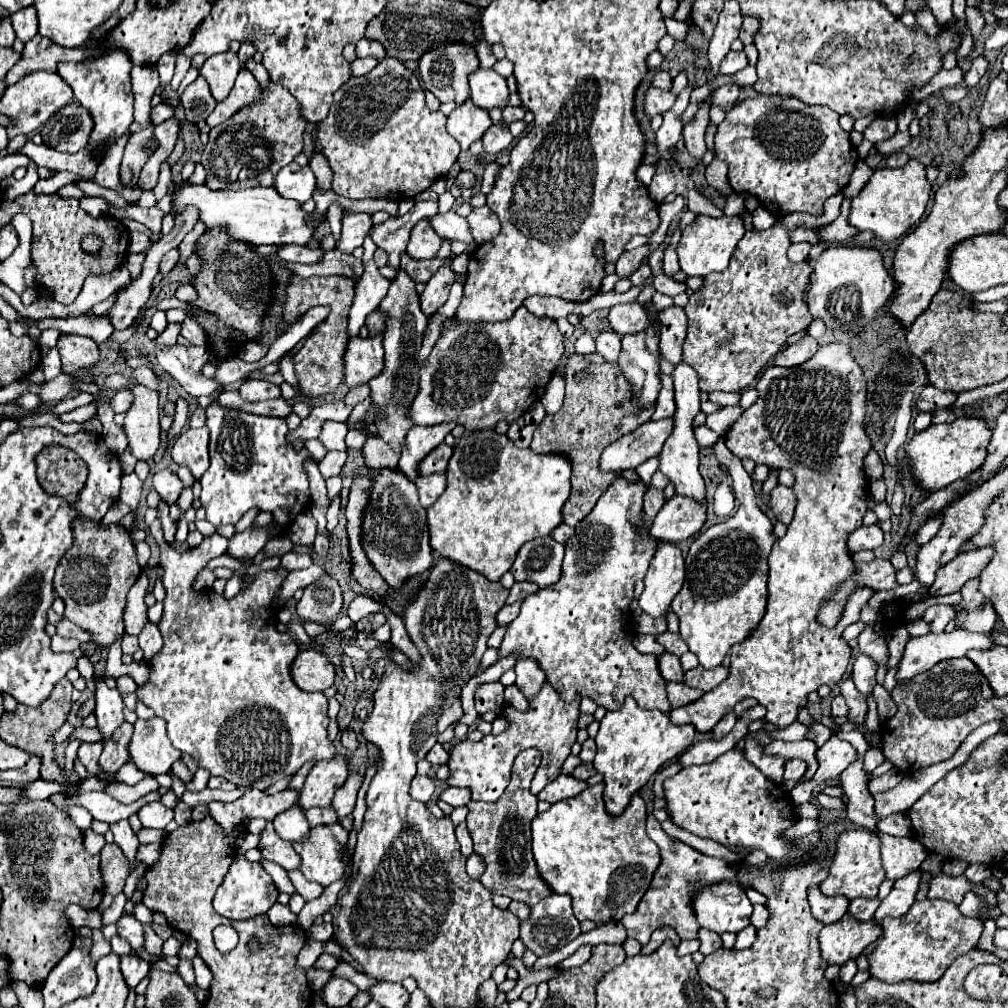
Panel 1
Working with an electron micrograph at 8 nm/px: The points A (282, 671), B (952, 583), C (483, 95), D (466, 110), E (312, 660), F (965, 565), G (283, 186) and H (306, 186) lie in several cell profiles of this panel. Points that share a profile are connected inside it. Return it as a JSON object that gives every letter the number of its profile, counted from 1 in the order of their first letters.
{"A":1,"B":2,"C":3,"D":4,"E":5,"F":2,"G":6,"H":6}

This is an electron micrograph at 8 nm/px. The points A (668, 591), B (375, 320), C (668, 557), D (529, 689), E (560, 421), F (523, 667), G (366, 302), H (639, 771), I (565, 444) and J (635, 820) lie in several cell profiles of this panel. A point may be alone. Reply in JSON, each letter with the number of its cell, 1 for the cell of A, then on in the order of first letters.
{"A":1,"B":2,"C":1,"D":3,"E":4,"F":3,"G":5,"H":6,"I":4,"J":7}

